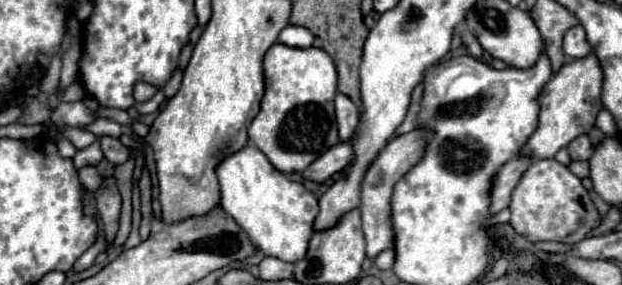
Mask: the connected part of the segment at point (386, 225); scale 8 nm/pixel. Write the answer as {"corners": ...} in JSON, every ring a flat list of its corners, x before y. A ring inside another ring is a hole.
{"corners":[[412,130,410,134,396,136,392,138,384,150,378,154,378,158,370,164,364,182,362,182,362,202,360,202,360,212,362,212,362,230,366,236,366,256,374,260,382,250,394,246,394,232,390,224,390,196,394,184,424,156,424,146,428,144,430,134,422,130]]}

